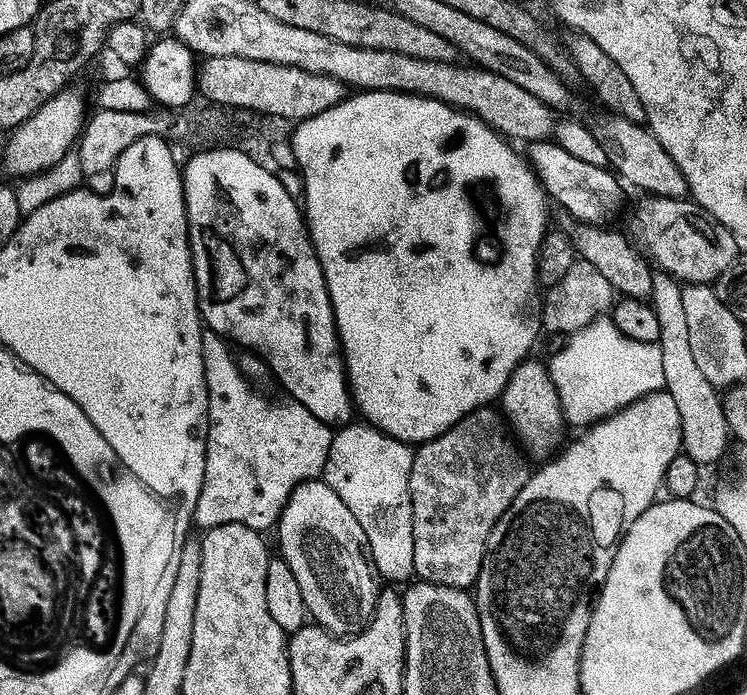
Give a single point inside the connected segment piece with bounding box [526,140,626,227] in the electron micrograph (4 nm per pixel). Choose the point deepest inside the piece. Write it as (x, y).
(593, 195)

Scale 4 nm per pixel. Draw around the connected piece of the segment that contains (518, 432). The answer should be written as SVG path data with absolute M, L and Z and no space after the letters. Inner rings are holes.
M531 358L521 360L506 382L502 393L503 400L502 415L521 449L533 461L547 461L561 447L560 439L564 436L564 428L566 429L564 411L560 408L560 399L556 394L556 387L552 385L547 367Z

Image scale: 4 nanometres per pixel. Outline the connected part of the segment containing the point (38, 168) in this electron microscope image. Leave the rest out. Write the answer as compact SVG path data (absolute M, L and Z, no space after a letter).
M71 91L59 92L57 96L52 96L34 113L26 122L22 122L17 128L11 129L8 145L4 148L4 168L15 178L25 176L35 176L38 172L44 172L50 166L54 166L58 161L69 155L77 143L78 137L86 123L86 111L84 112L84 100L80 96L71 96Z

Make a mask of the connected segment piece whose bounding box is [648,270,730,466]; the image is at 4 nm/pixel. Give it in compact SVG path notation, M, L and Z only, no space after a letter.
M655 271L649 303L658 319L659 344L662 350L663 389L670 394L677 405L678 418L682 423L681 451L696 465L705 466L718 461L724 454L730 433L725 422L723 401L713 385L706 381L702 370L695 363L691 353L690 334L687 333L686 310L682 305L682 286L671 275Z

